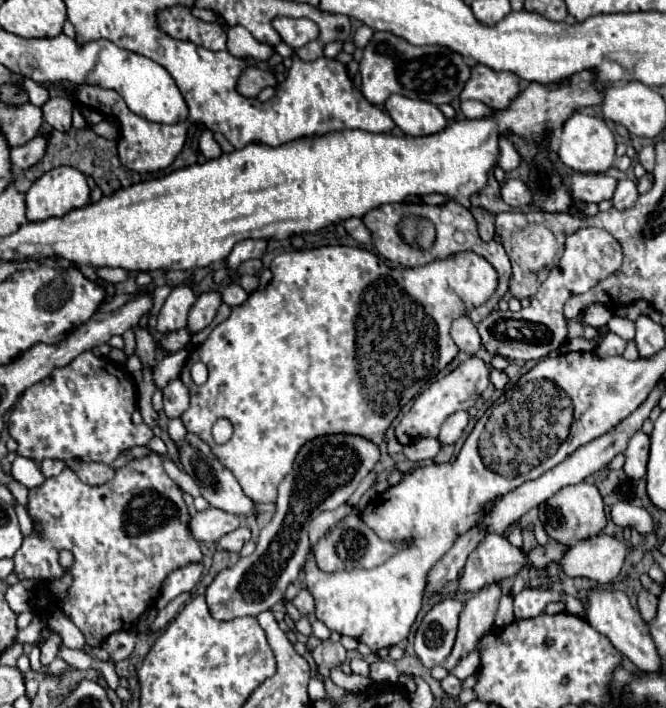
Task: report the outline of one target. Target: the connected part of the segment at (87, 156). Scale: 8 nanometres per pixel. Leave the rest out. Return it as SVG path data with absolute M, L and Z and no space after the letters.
M85 127L85 129L79 129L79 131L71 129L69 133L55 131L55 143L49 143L45 157L43 157L37 165L33 165L31 169L27 169L27 171L23 171L23 173L19 173L19 175L15 177L17 189L19 189L21 193L27 193L27 189L29 189L43 173L47 173L47 171L51 171L51 169L55 169L55 167L59 167L59 165L75 167L75 169L79 169L83 175L93 177L95 183L101 187L101 191L103 191L105 195L111 195L113 191L117 191L117 189L121 189L121 187L129 187L131 183L137 183L137 181L143 179L139 173L129 171L125 165L121 165L121 161L119 161L119 157L117 157L117 141L103 139L103 137L95 135L91 127Z

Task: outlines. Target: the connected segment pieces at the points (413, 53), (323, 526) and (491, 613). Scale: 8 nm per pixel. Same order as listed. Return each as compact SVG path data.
M375 31L367 47L363 49L363 59L359 63L361 79L363 79L363 95L367 101L381 105L393 93L409 97L409 99L423 99L435 105L453 103L459 99L463 85L471 77L471 65L465 63L463 55L445 49L441 45L423 45L415 47L409 41L389 33L389 31Z
M341 505L341 507L337 507L337 509L333 509L333 511L323 511L323 513L319 513L313 521L311 521L311 527L309 527L309 541L311 541L311 545L315 545L325 533L327 533L327 529L331 527L331 525L335 525L337 521L341 521L345 515L349 515L349 513L357 513L357 509L355 507L349 507L349 505Z
M487 585L481 591L477 591L471 599L465 601L463 613L459 617L459 631L457 631L453 651L443 663L447 671L453 671L455 665L465 655L475 651L479 641L493 629L499 599L501 599L499 585Z

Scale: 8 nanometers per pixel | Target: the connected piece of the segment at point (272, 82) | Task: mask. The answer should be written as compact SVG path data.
M247 67L245 73L239 79L237 89L245 97L257 97L261 89L275 87L275 85L277 85L277 79L271 71L265 71L265 69L259 69L259 67Z

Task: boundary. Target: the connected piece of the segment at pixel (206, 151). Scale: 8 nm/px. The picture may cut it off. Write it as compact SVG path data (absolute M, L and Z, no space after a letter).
M203 131L199 137L199 149L205 155L205 159L215 159L221 155L221 147L217 145L217 141L213 139L213 135L209 131Z

